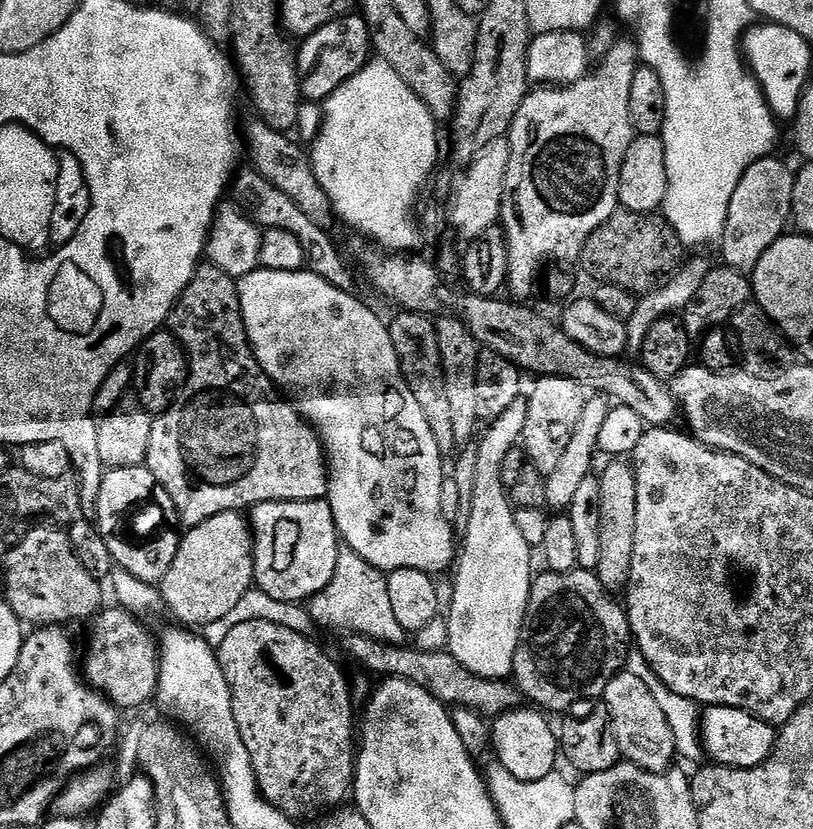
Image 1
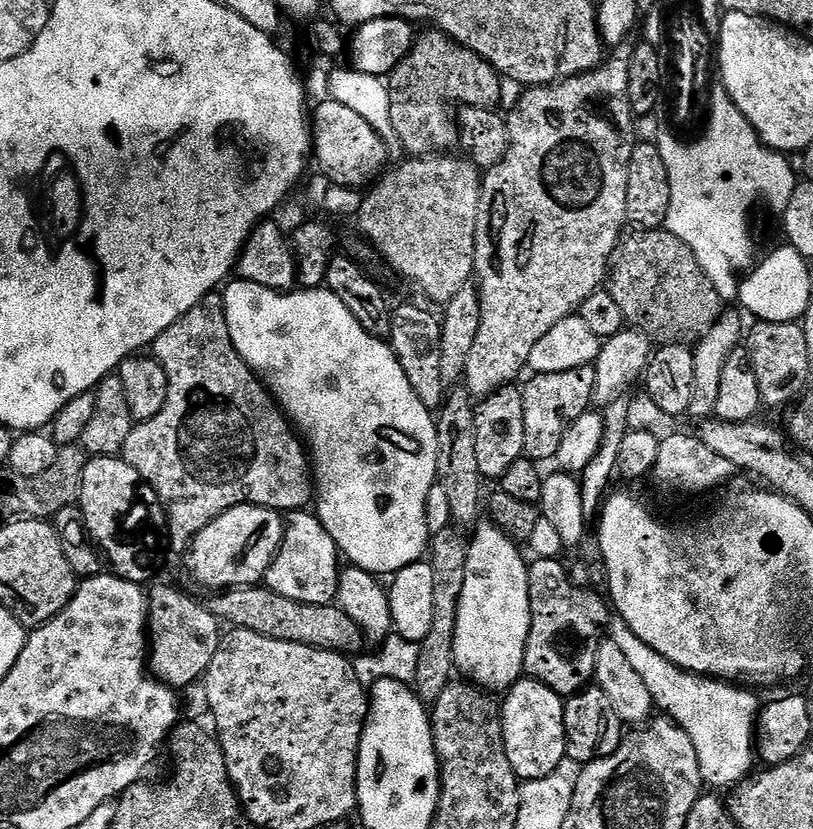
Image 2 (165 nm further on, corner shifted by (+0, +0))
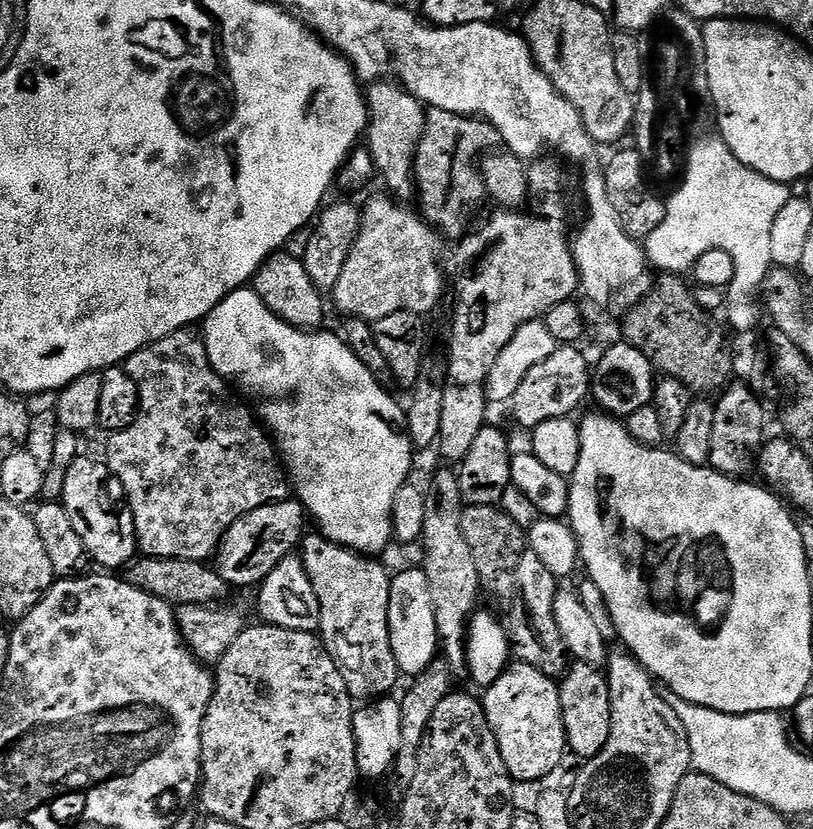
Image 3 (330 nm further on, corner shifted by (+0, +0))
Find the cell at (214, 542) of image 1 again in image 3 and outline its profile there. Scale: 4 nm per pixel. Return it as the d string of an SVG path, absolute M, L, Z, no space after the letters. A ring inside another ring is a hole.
M295 498L277 500L274 504L258 506L258 510L250 510L238 522L226 530L219 549L214 557L215 567L218 569L225 585L237 584L240 588L248 588L263 584L266 577L287 556L293 555L292 548L301 543L306 535L304 529L306 513L303 504Z

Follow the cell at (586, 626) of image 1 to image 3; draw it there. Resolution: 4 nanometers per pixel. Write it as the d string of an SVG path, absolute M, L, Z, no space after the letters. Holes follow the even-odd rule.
M525 550L518 562L516 571L516 591L518 600L524 603L524 612L528 615L528 624L536 635L536 640L528 640L520 648L519 659L526 664L541 668L546 675L559 677L565 671L566 647L555 618L554 606L558 591L558 578L542 564L542 561L531 550Z

